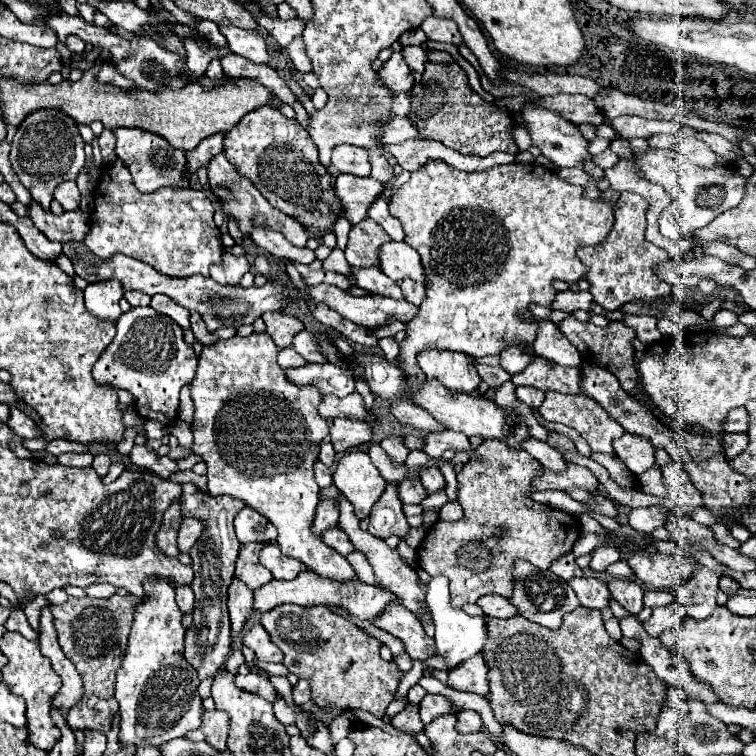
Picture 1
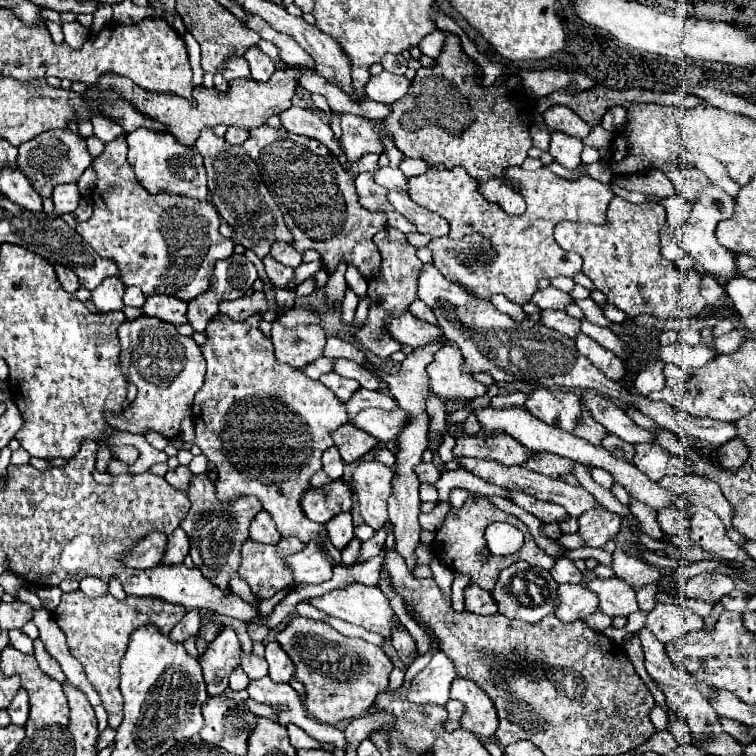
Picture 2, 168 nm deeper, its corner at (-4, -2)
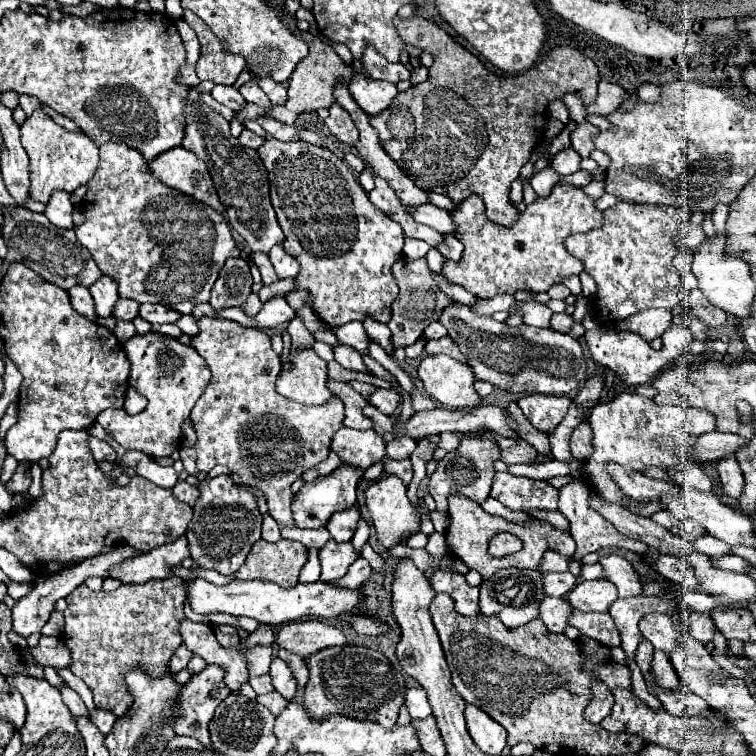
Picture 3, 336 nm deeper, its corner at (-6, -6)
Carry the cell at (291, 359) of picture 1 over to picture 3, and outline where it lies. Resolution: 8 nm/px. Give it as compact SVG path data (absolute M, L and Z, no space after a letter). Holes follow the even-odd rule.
M331 361L329 363L329 373L327 373L327 379L333 379L333 381L365 381L365 383L371 383L371 385L379 385L379 387L387 387L389 389L389 381L381 381L377 377L369 377L369 375L363 375L359 371L349 371L345 367L341 367L337 361Z

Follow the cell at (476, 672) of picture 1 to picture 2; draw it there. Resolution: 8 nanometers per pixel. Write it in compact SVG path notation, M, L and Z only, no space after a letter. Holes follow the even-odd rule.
M457 677L451 687L451 699L459 699L465 705L465 713L461 715L461 727L465 731L471 731L483 739L495 735L499 727L497 711L487 693L481 691L473 681Z

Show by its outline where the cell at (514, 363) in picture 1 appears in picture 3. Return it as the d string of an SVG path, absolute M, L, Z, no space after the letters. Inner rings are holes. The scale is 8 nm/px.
M455 301L441 311L439 323L445 325L453 343L467 357L475 381L487 381L509 393L537 391L545 395L567 395L587 377L583 349L571 335L553 329L531 327L525 323L519 327L509 327L507 323L499 323L493 317L477 317L469 305Z

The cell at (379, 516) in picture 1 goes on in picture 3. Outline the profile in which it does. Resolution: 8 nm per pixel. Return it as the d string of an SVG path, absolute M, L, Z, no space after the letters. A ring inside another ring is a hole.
M357 557L355 563L349 567L347 575L341 577L339 581L335 581L337 587L347 587L347 589L359 589L367 579L371 577L371 565L365 557Z

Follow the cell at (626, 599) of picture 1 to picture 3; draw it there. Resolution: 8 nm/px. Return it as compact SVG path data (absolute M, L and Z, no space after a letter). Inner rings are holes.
M597 579L597 581L581 581L567 593L567 599L577 611L597 611L597 613L607 613L611 603L617 599L615 585L607 579Z

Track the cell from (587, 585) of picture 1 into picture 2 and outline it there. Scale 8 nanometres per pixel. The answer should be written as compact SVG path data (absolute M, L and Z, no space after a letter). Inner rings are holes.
M559 585L557 589L557 619L571 623L585 619L597 611L597 595L593 595L585 585Z

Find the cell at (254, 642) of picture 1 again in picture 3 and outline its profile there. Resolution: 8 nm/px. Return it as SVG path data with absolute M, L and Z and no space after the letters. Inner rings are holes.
M273 657L269 675L271 675L273 687L275 687L287 701L291 701L291 697L295 695L295 689L297 689L297 681L295 681L295 675L293 675L291 667L289 667L281 657Z

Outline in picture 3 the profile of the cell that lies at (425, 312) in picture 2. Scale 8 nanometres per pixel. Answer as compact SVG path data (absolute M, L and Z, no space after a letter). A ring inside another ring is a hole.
M433 321L425 327L425 337L427 339L439 339L439 337L445 337L445 335L447 335L447 329L439 321Z

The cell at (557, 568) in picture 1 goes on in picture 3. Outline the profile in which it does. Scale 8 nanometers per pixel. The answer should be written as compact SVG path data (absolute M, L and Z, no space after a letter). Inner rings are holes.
M565 571L565 573L543 573L545 583L545 595L551 597L565 597L577 583L577 579Z

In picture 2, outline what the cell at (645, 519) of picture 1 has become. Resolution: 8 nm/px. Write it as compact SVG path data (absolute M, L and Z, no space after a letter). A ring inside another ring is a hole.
M667 507L661 513L657 513L657 519L659 519L663 533L667 533L667 535L681 535L683 531L689 529L689 513L687 511Z

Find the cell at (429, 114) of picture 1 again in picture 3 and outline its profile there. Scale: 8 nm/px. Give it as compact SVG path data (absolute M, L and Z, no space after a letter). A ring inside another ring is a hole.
M395 17L395 27L403 41L409 41L411 45L431 53L435 61L429 67L427 81L401 91L385 113L371 117L371 125L377 129L383 149L423 191L443 193L451 201L461 199L463 195L467 195L467 191L477 193L485 201L489 219L499 225L511 227L519 219L519 209L509 201L509 189L511 183L519 177L521 167L529 161L534 149L544 139L542 133L547 121L544 116L549 103L553 99L559 99L563 93L579 93L585 103L591 103L595 99L599 83L597 65L573 47L555 47L541 63L533 65L525 73L509 77L489 71L447 31L423 17Z

